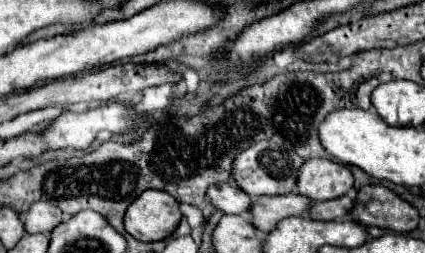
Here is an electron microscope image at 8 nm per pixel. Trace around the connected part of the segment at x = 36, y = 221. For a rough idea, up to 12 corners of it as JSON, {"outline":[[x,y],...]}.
{"outline":[[36,202],[24,218],[28,234],[48,234],[62,222],[50,202]]}

